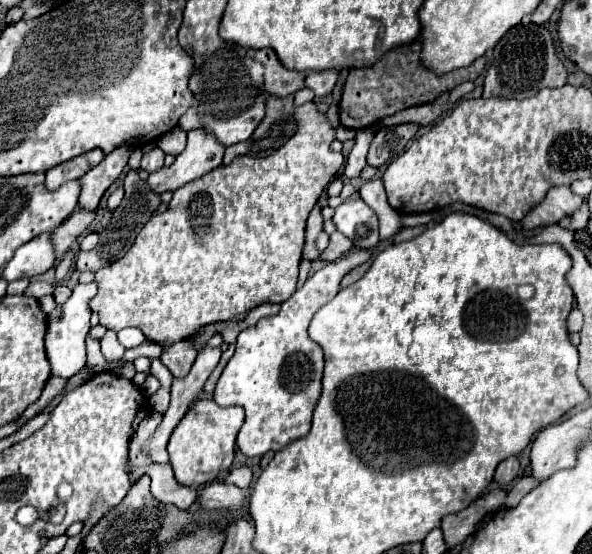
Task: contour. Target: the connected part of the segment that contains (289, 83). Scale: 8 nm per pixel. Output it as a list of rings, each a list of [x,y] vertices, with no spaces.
[[[264,48],[264,50],[250,50],[254,60],[262,60],[266,72],[264,72],[264,88],[272,96],[282,96],[282,94],[294,94],[304,88],[304,72],[288,70],[276,56],[274,50]]]

